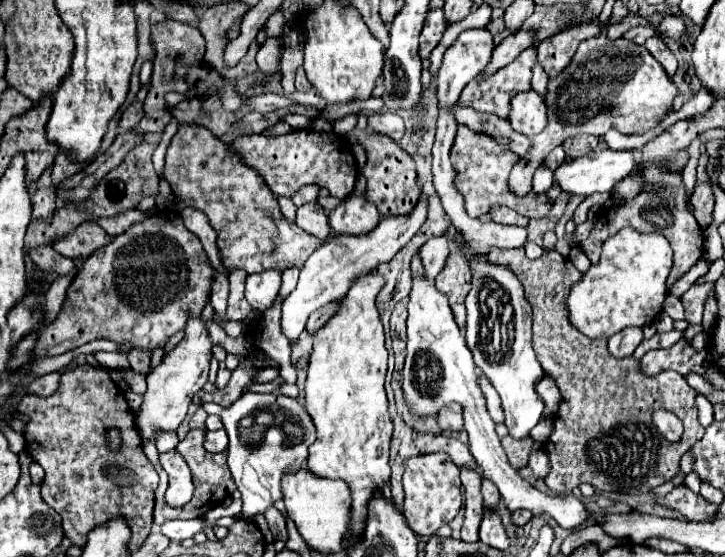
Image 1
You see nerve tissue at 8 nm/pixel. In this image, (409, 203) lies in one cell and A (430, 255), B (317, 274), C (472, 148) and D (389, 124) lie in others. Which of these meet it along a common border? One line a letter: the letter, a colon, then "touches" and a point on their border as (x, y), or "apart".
A: apart
B: touches (404, 215)
C: apart
D: touches (383, 134)

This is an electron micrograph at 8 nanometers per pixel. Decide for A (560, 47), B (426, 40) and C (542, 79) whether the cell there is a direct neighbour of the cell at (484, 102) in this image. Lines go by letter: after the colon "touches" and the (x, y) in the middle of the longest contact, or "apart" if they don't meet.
A: touches (536, 53)
B: apart
C: touches (532, 75)

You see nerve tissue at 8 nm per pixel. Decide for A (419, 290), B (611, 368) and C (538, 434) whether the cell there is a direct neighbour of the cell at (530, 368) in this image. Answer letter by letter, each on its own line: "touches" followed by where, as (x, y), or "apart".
A: touches (471, 352)
B: touches (529, 304)
C: touches (534, 427)

